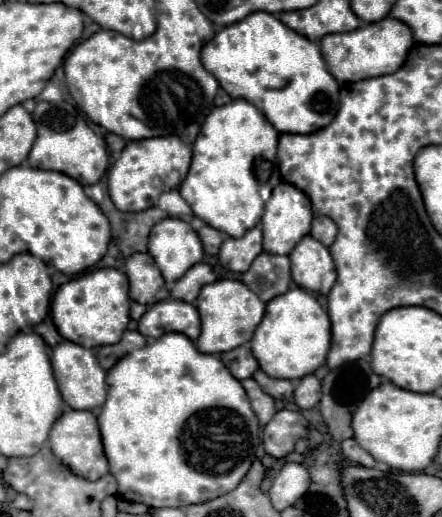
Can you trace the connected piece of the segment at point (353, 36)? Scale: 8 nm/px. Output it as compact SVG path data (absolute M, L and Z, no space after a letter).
M386 16L380 22L366 24L348 34L328 34L328 38L322 38L320 48L328 64L328 72L336 78L338 84L346 84L346 82L358 82L364 78L374 78L374 76L396 72L404 64L406 54L412 44L414 44L412 30L408 30L404 22L392 16Z

